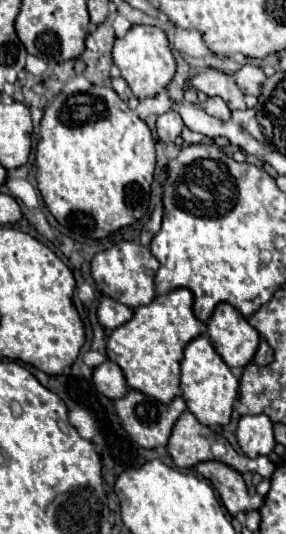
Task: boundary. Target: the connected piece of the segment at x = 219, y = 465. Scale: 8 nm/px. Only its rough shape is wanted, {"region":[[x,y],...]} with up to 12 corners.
{"region":[[222,461],[194,469],[216,487],[230,515],[260,509],[236,469]]}

